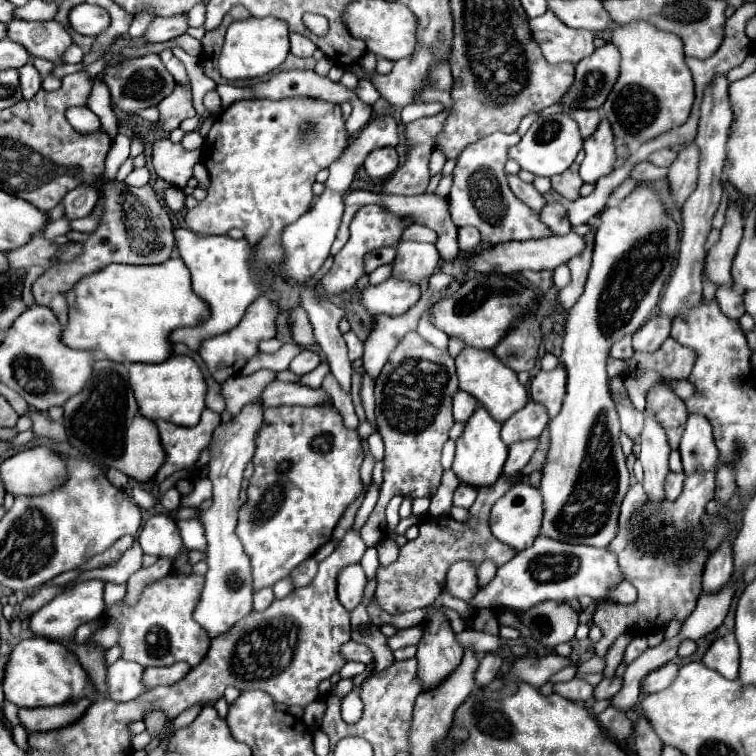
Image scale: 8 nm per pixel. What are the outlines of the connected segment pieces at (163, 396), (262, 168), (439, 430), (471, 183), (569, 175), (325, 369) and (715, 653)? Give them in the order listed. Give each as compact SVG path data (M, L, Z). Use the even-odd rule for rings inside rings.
M171 354L161 364L131 364L129 384L139 404L139 412L149 420L167 420L177 426L195 426L205 410L207 382L199 366L185 354Z
M291 96L283 100L239 100L215 120L205 144L207 146L203 146L201 160L209 170L211 186L207 198L187 212L187 226L201 235L225 235L229 228L243 230L245 240L253 248L251 270L255 276L263 276L263 294L277 304L279 296L273 290L273 282L275 278L287 280L283 274L279 274L279 266L283 266L283 246L279 246L279 234L285 226L301 218L311 208L311 186L317 172L329 168L349 144L349 134L341 118L341 106L307 96Z
M407 334L391 352L375 382L377 428L385 442L385 476L375 510L361 528L361 538L367 545L385 538L385 510L393 496L431 498L437 492L443 468L439 464L441 448L449 440L449 430L455 424L451 416L453 394L459 390L453 358L447 350L439 350L425 342L419 334ZM411 360L429 360L435 364L409 364Z
M495 132L491 136L481 138L479 142L469 144L461 156L457 158L457 166L453 170L453 186L449 192L449 212L455 226L475 226L481 232L485 244L495 246L499 242L509 240L531 240L531 238L547 238L551 230L539 222L539 214L525 206L509 188L505 178L505 162L507 152L521 140L517 132L505 134Z
M571 164L563 174L557 174L551 178L553 190L559 192L565 200L573 202L579 198L579 188L583 186L583 180L579 178L579 164Z
M323 362L323 364L319 364L313 372L305 374L305 376L301 378L301 384L307 384L307 386L311 386L311 388L319 388L321 382L323 382L323 378L325 378L327 374L329 374L329 366L327 366L327 362Z
M729 632L727 636L717 638L703 656L703 664L725 678L735 680L739 676L739 646L735 642L735 634Z

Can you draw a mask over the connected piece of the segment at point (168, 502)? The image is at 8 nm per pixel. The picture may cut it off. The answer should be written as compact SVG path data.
M169 488L169 490L159 498L159 502L161 502L161 506L163 506L165 510L177 510L179 504L181 504L181 494L179 494L177 488Z

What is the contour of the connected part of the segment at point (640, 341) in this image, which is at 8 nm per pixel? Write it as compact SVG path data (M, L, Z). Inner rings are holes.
M653 316L649 318L635 334L633 334L633 348L635 350L657 350L659 344L669 336L671 318L667 316Z

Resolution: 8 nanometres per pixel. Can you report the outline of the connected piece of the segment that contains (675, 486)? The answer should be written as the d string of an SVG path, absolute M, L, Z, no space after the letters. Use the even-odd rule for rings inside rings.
M669 474L667 480L665 480L665 496L667 500L675 502L675 498L679 498L681 490L683 490L683 480L685 480L685 474Z

